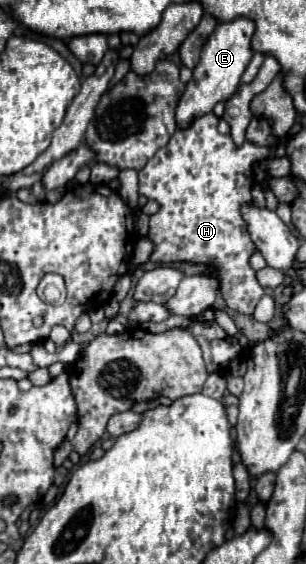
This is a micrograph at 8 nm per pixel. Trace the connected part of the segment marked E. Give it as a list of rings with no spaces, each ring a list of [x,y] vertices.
[[[237,17],[233,21],[225,21],[215,27],[215,31],[207,37],[203,45],[201,59],[193,69],[193,77],[187,83],[183,97],[179,99],[177,105],[179,127],[187,127],[193,121],[193,117],[213,111],[215,103],[227,101],[237,91],[239,79],[253,57],[253,47],[251,47],[253,35],[255,35],[255,23],[247,17]]]

